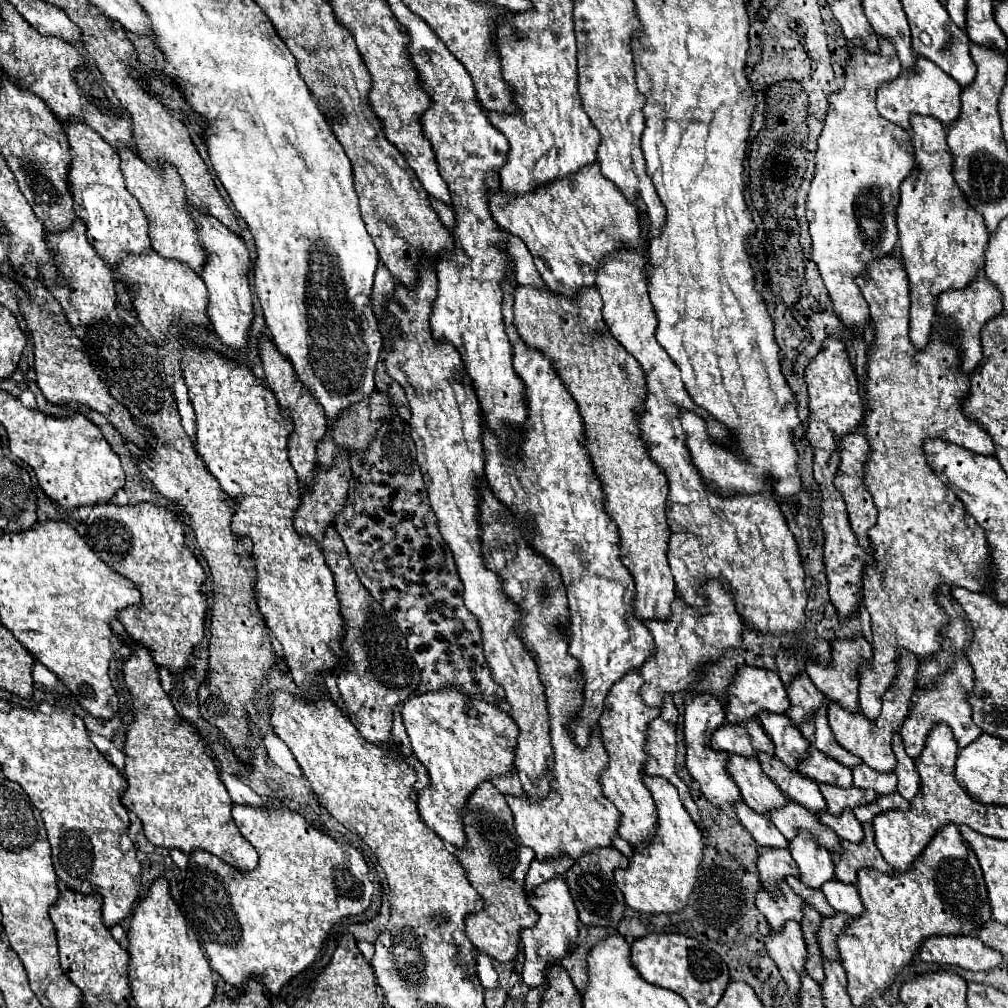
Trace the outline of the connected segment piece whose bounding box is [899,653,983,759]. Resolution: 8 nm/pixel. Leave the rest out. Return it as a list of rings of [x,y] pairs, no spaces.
[[[955,653],[955,665],[951,665],[951,673],[943,673],[943,677],[939,677],[939,681],[935,681],[935,689],[921,689],[921,687],[915,689],[915,693],[911,697],[911,701],[913,701],[911,713],[909,713],[907,721],[903,721],[903,727],[899,731],[909,757],[915,759],[921,755],[927,733],[939,721],[945,721],[951,727],[959,747],[973,743],[983,733],[971,719],[971,705],[967,703],[967,695],[971,689],[973,689],[973,669],[971,669],[969,661],[965,657],[961,657],[961,653]]]

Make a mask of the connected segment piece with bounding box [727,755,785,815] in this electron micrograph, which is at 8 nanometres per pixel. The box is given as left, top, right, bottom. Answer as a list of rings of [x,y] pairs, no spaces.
[[[731,757],[727,761],[727,773],[739,787],[743,801],[757,813],[767,813],[785,805],[785,797],[779,787],[759,769],[759,761],[745,761],[745,757]]]

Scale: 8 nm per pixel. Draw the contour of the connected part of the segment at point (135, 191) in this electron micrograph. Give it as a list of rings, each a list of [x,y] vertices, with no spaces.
[[[119,149],[119,157],[121,157],[121,171],[125,177],[125,187],[139,201],[139,205],[147,217],[151,247],[161,257],[181,261],[183,265],[191,267],[195,273],[201,273],[203,265],[205,265],[205,251],[199,245],[195,223],[185,209],[187,197],[185,197],[185,187],[183,187],[183,181],[177,173],[177,169],[171,163],[163,161],[161,169],[155,171],[133,149]]]

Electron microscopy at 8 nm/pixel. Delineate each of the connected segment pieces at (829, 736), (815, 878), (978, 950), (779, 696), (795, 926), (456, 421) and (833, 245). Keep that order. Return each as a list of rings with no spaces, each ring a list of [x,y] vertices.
[[[819,709],[819,713],[815,713],[815,717],[811,717],[811,721],[807,721],[807,725],[803,725],[803,729],[799,729],[799,731],[811,745],[815,745],[819,751],[823,751],[829,757],[835,757],[845,767],[855,767],[861,763],[861,759],[857,755],[853,755],[851,751],[843,749],[837,743],[835,735],[827,723],[827,709]]]
[[[799,833],[795,841],[789,841],[789,851],[799,865],[801,881],[807,887],[819,889],[823,883],[835,877],[835,865],[831,855],[811,837],[811,833]]]
[[[927,937],[919,945],[919,957],[927,963],[957,965],[971,971],[989,971],[1001,963],[1001,953],[983,945],[977,937]]]
[[[743,665],[739,673],[735,673],[735,681],[731,683],[731,689],[727,689],[727,723],[743,723],[747,719],[753,719],[759,711],[771,711],[771,713],[785,713],[789,709],[789,699],[785,693],[785,685],[781,683],[779,675],[769,669],[749,667]]]
[[[787,921],[787,925],[781,931],[771,931],[763,941],[769,957],[779,967],[783,979],[787,981],[787,987],[791,989],[797,1001],[799,977],[801,977],[801,971],[805,969],[805,955],[807,955],[799,923]]]
[[[421,261],[419,263],[419,277],[415,283],[415,289],[407,289],[403,287],[403,283],[397,281],[393,297],[385,303],[385,313],[393,315],[401,339],[391,341],[391,351],[385,353],[383,357],[383,365],[385,371],[405,389],[407,401],[409,401],[409,409],[411,409],[411,437],[417,443],[417,447],[429,447],[431,453],[417,453],[417,463],[421,465],[421,473],[423,473],[423,481],[429,493],[429,501],[431,507],[437,515],[439,521],[439,531],[443,535],[443,539],[447,541],[447,545],[453,551],[455,563],[459,567],[459,577],[465,585],[465,605],[467,609],[479,619],[479,627],[483,631],[483,649],[485,649],[485,657],[487,663],[491,667],[493,679],[505,689],[505,697],[511,705],[511,717],[515,721],[515,725],[519,727],[519,735],[517,735],[517,749],[515,749],[515,767],[517,773],[521,773],[521,783],[527,795],[531,797],[545,797],[549,791],[549,779],[551,779],[551,767],[553,767],[553,747],[551,747],[551,739],[549,739],[549,721],[547,721],[547,699],[543,693],[543,685],[539,681],[539,673],[537,673],[537,665],[531,659],[529,651],[525,649],[523,641],[517,637],[515,633],[515,625],[519,621],[519,607],[515,607],[513,601],[507,599],[507,595],[501,589],[501,581],[499,575],[495,575],[493,571],[489,571],[483,563],[481,557],[481,541],[479,541],[479,489],[477,483],[483,479],[483,445],[481,445],[481,407],[473,389],[473,381],[469,377],[469,373],[465,371],[465,365],[461,361],[459,351],[449,343],[449,341],[435,341],[431,335],[431,327],[429,327],[429,315],[431,315],[431,305],[435,301],[435,289],[437,289],[437,275],[435,275],[435,267],[429,261]]]
[[[879,37],[879,51],[869,53],[863,49],[861,41],[853,41],[849,47],[849,61],[845,65],[845,85],[841,91],[835,91],[827,97],[827,113],[823,131],[817,139],[815,151],[815,177],[807,195],[807,221],[809,233],[813,239],[811,257],[819,267],[819,273],[825,281],[829,297],[835,305],[835,313],[841,317],[843,325],[853,333],[863,333],[869,325],[869,307],[861,295],[859,285],[855,283],[861,269],[869,267],[873,259],[883,257],[893,251],[897,243],[897,201],[899,201],[899,185],[913,169],[913,143],[911,133],[901,129],[899,125],[881,117],[875,109],[875,93],[883,81],[891,81],[902,70],[901,62],[895,53],[895,47],[885,37]]]

